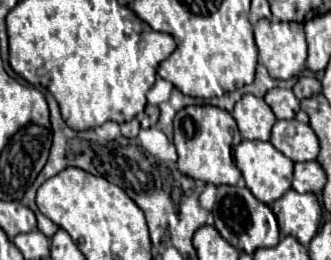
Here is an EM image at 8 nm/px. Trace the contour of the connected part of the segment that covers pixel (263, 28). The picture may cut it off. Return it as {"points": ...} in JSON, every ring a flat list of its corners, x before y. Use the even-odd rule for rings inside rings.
{"points":[[260,19,254,25,254,39,258,47,258,63,262,61,274,79,300,75,308,57,302,23,272,23]]}

